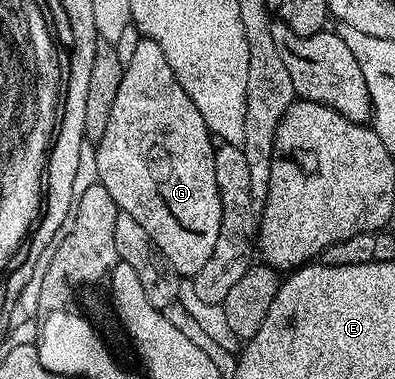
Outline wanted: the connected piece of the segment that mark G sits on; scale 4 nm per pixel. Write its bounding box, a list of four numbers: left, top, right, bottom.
[95,40,221,278]

